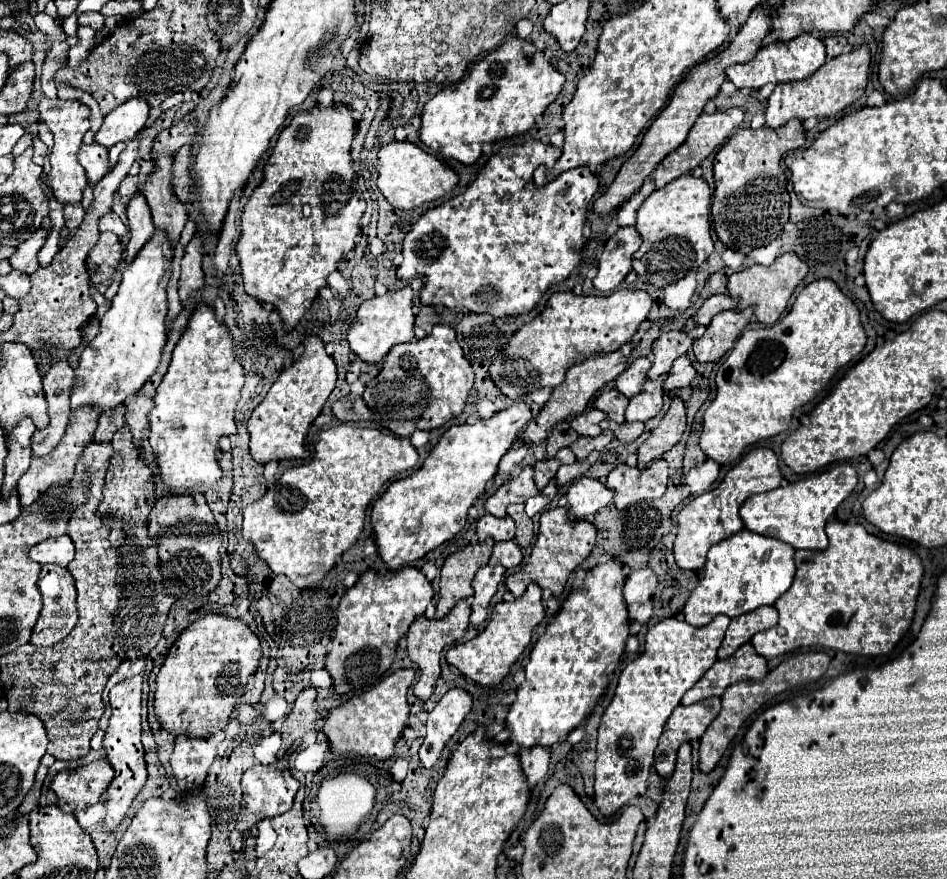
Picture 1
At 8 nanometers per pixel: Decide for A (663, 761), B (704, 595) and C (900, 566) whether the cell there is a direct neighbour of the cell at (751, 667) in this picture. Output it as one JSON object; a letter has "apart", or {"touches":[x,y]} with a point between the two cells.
{"A":{"touches":[700,700]},"B":"apart","C":{"touches":[757,651]}}

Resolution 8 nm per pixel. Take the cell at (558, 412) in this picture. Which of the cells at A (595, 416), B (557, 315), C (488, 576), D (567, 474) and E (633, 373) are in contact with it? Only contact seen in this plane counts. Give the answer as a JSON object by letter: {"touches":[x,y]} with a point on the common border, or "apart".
{"A":{"touches":[576,415]},"B":{"touches":[583,361]},"C":"apart","D":"apart","E":{"touches":[621,373]}}

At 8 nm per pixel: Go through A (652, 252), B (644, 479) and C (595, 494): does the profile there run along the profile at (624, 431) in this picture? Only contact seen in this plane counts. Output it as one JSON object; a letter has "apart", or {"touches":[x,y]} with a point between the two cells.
{"A":"apart","B":"apart","C":"apart"}

